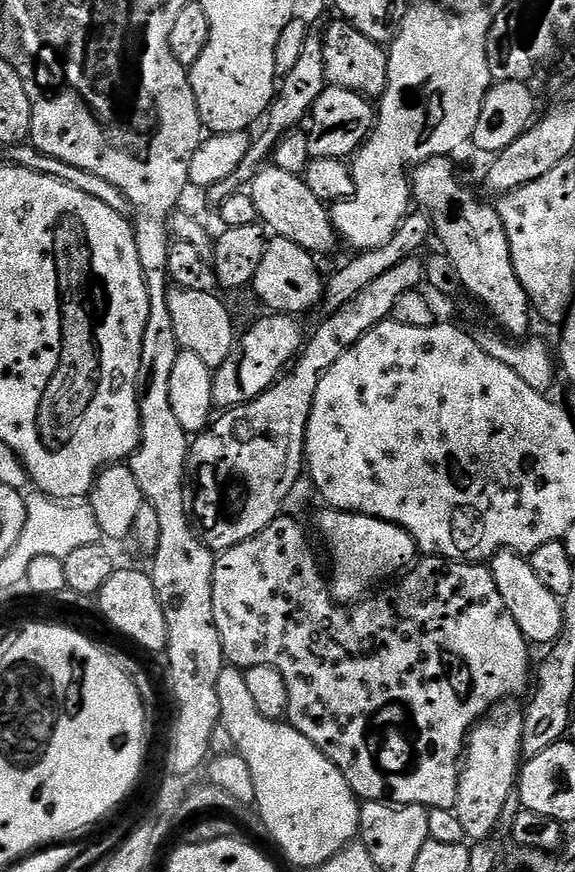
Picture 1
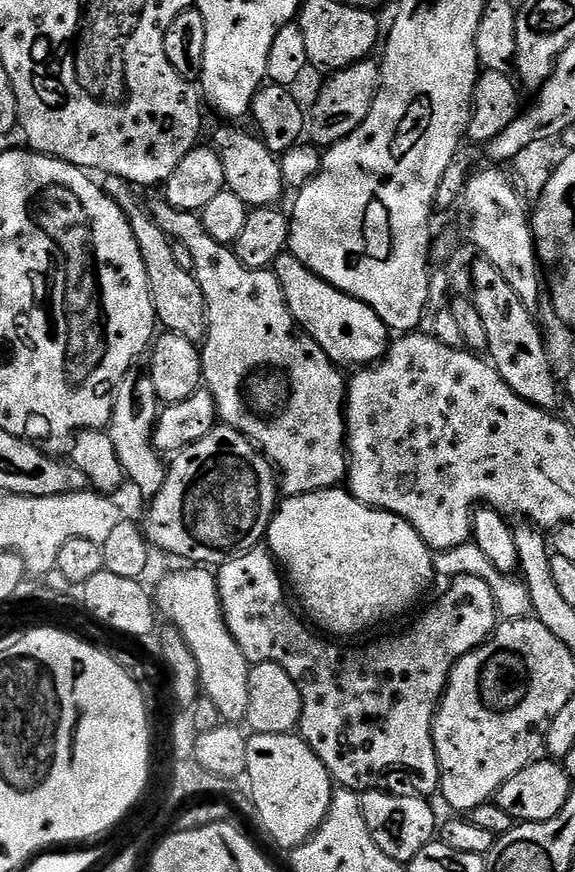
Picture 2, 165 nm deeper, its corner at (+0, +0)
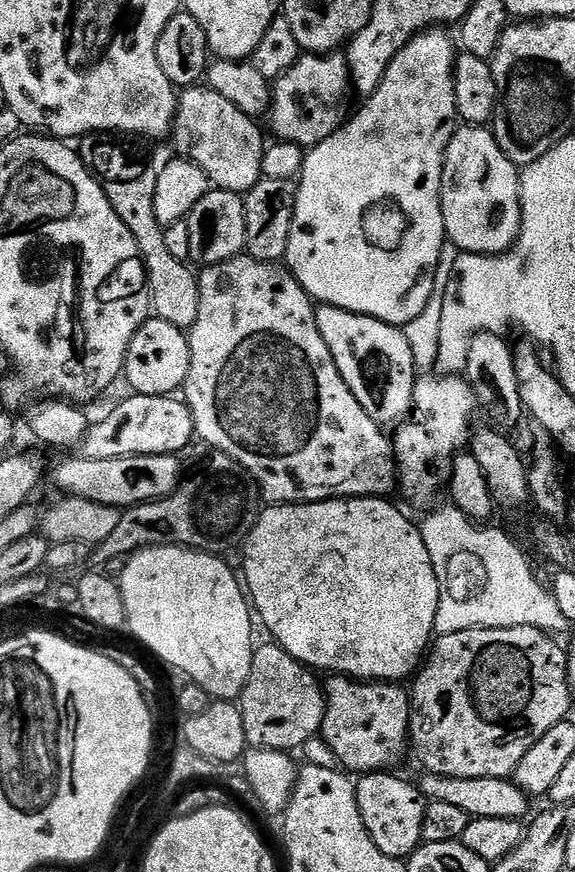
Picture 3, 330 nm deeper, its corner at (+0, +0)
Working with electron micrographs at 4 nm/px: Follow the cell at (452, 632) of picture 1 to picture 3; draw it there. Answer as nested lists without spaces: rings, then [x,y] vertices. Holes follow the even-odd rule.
[[[335,674],[327,680],[323,685],[326,711],[319,735],[334,750],[337,761],[355,774],[395,769],[404,751],[407,753],[410,748],[412,701],[409,693],[405,689],[403,692],[400,689],[403,687],[396,682],[357,682]]]

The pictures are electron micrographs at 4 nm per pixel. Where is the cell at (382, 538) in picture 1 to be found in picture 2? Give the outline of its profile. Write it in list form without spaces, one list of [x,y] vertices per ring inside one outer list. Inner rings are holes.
[[[343,487],[323,488],[320,492],[307,492],[301,496],[290,496],[279,501],[275,514],[268,527],[266,537],[266,547],[269,552],[276,558],[277,565],[282,569],[283,575],[286,577],[287,583],[296,587],[296,592],[300,595],[300,600],[304,603],[304,608],[325,628],[328,633],[336,638],[344,638],[340,636],[356,636],[363,628],[368,628],[371,624],[380,624],[383,620],[392,620],[395,616],[400,616],[428,587],[432,584],[432,576],[434,577],[434,552],[425,544],[414,526],[410,526],[410,522],[406,522],[400,516],[395,516],[393,512],[384,512],[380,508],[371,508],[362,502],[358,502],[352,497],[352,493]]]

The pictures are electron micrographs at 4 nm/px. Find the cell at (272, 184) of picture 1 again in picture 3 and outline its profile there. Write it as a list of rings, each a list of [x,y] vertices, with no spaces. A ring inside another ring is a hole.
[[[193,86],[179,93],[170,140],[173,140],[171,143],[175,151],[200,167],[219,191],[247,194],[262,178],[262,158],[266,147],[266,139],[256,124],[259,123],[253,117],[244,114],[229,99],[213,92],[208,86]]]

